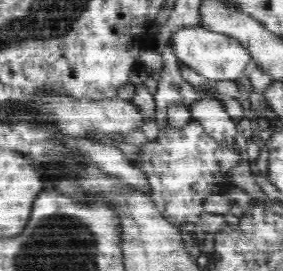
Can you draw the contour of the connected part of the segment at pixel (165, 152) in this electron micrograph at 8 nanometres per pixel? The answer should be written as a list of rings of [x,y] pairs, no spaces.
[[[191,121],[182,131],[166,127],[156,142],[148,142],[141,148],[140,155],[140,161],[132,162],[147,175],[153,195],[151,199],[155,199],[163,216],[175,225],[184,226],[183,230],[195,227],[193,221],[199,223],[197,215],[201,211],[201,199],[205,195],[217,193],[221,183],[227,181],[223,173],[229,173],[233,165],[239,165],[239,153],[234,153],[229,147],[217,145],[195,121]]]

